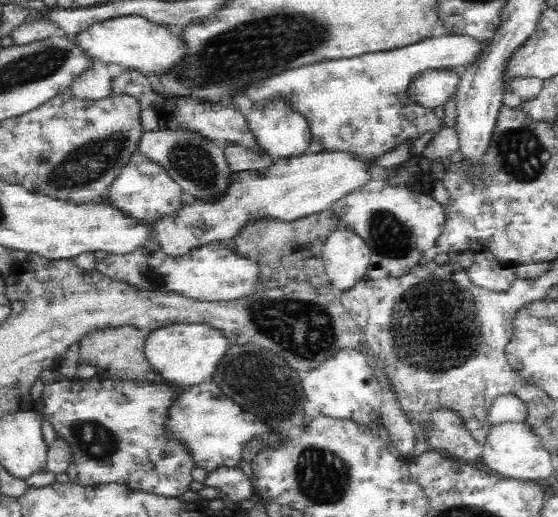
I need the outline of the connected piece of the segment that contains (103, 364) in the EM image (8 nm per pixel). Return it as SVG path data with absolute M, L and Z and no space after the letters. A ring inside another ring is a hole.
M136 325L92 329L89 333L81 336L78 341L80 346L79 362L94 365L97 367L97 374L105 379L139 381L160 379L144 352L146 339L150 331L147 328L137 328Z

